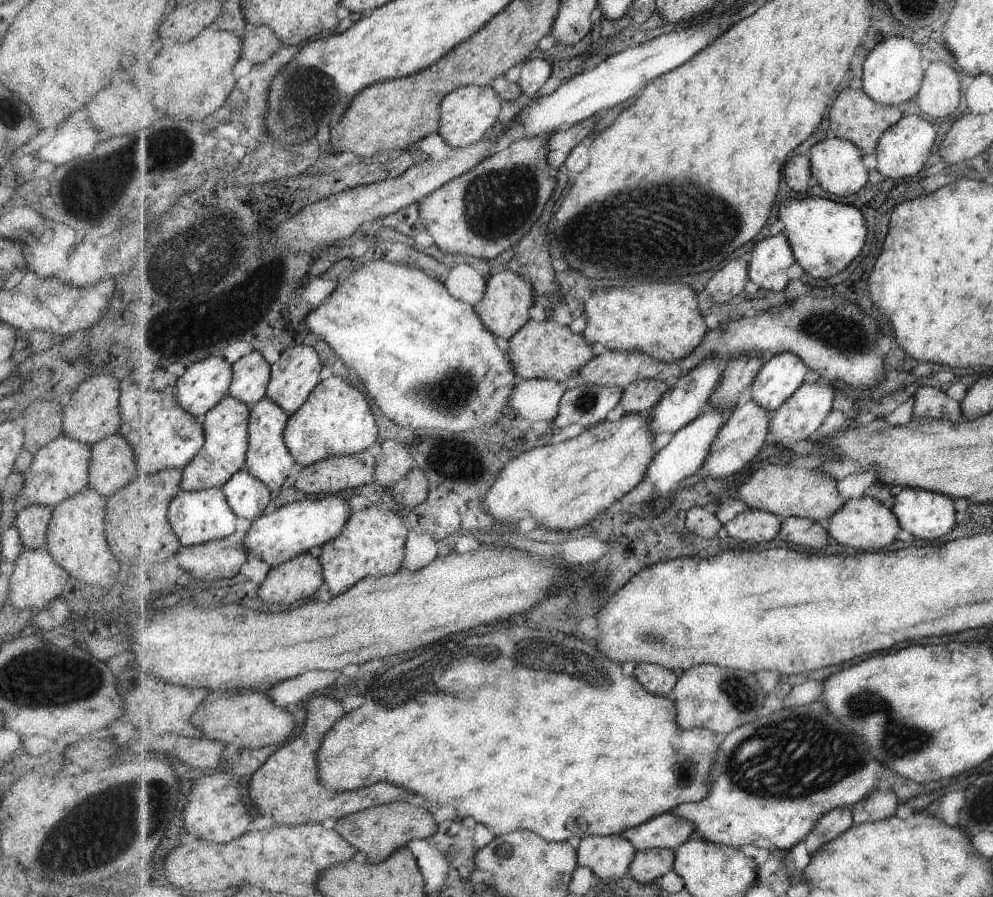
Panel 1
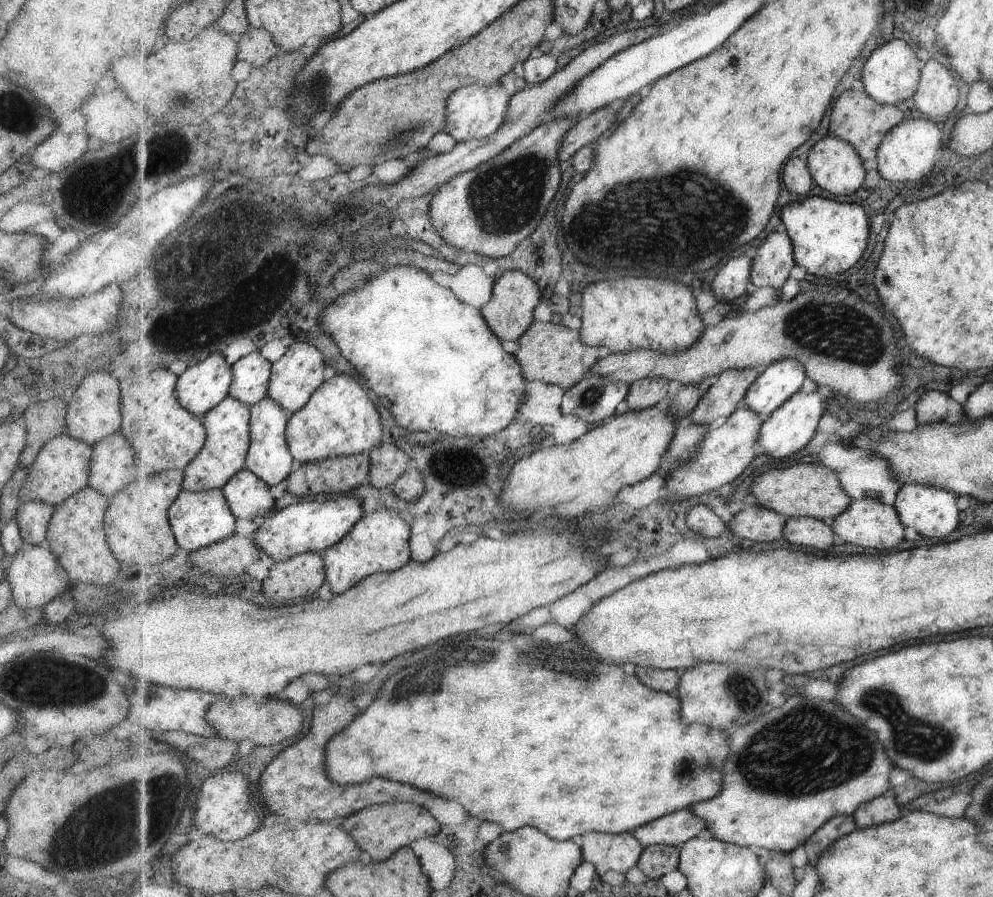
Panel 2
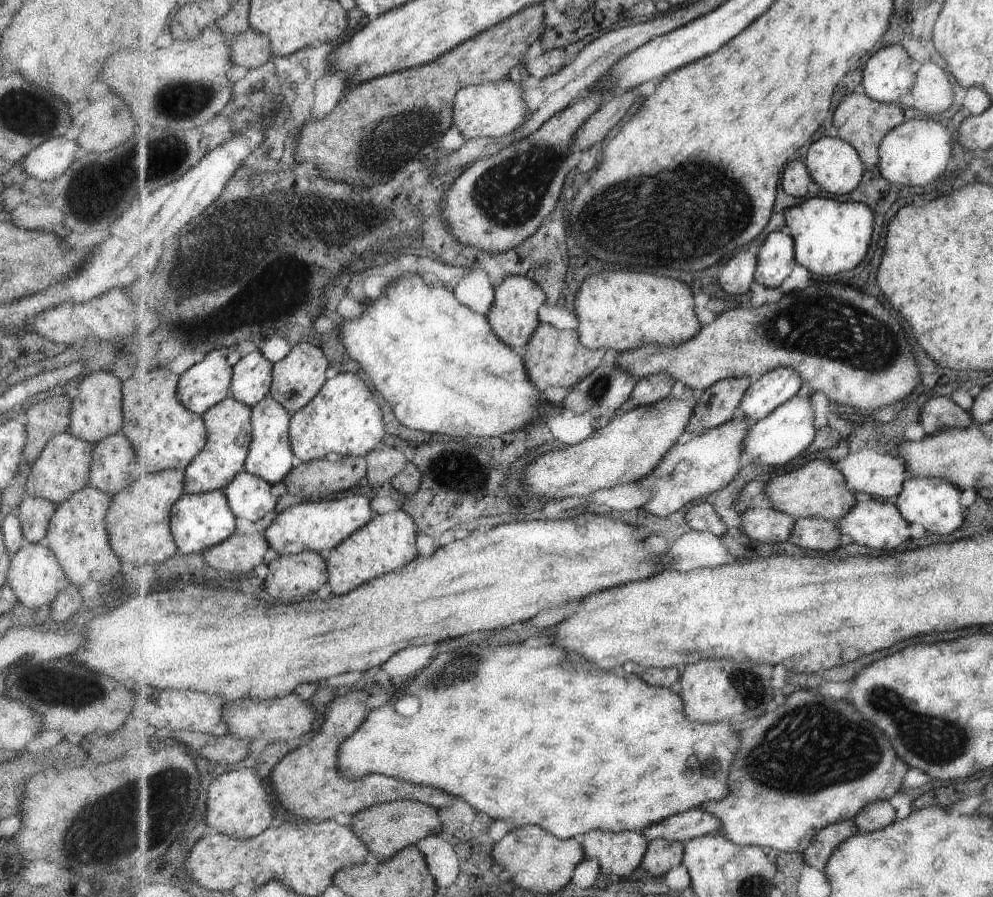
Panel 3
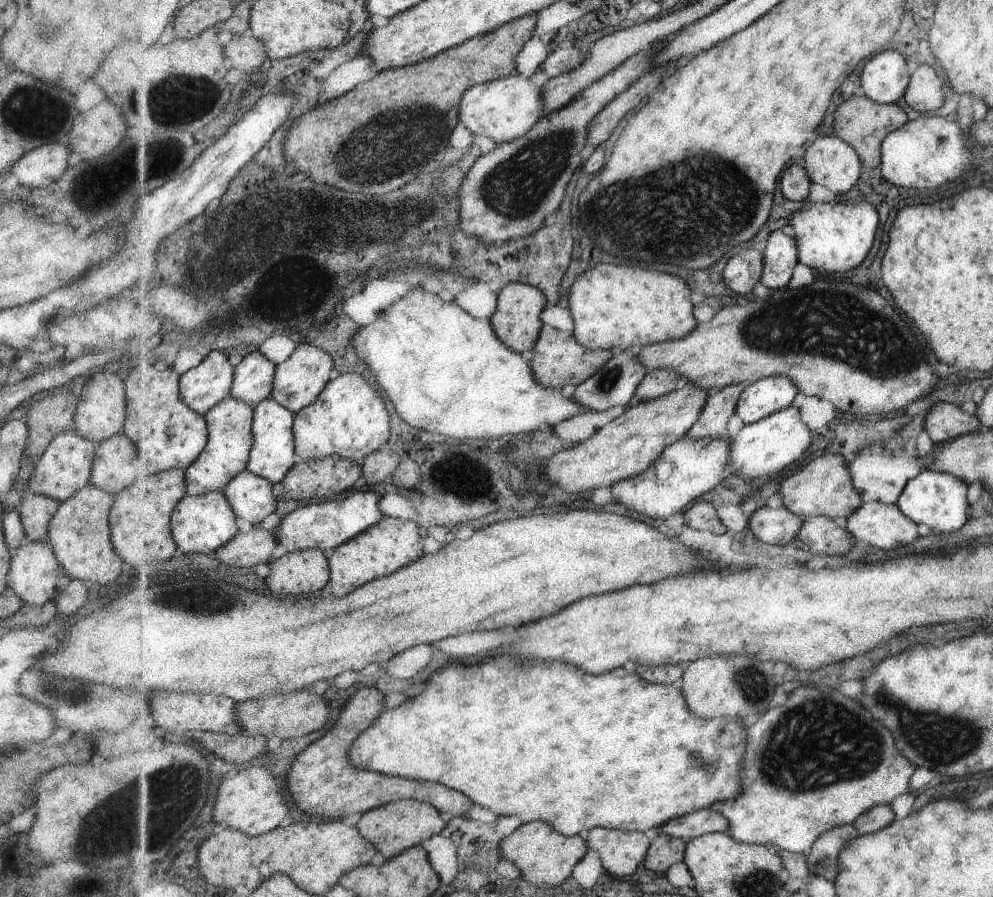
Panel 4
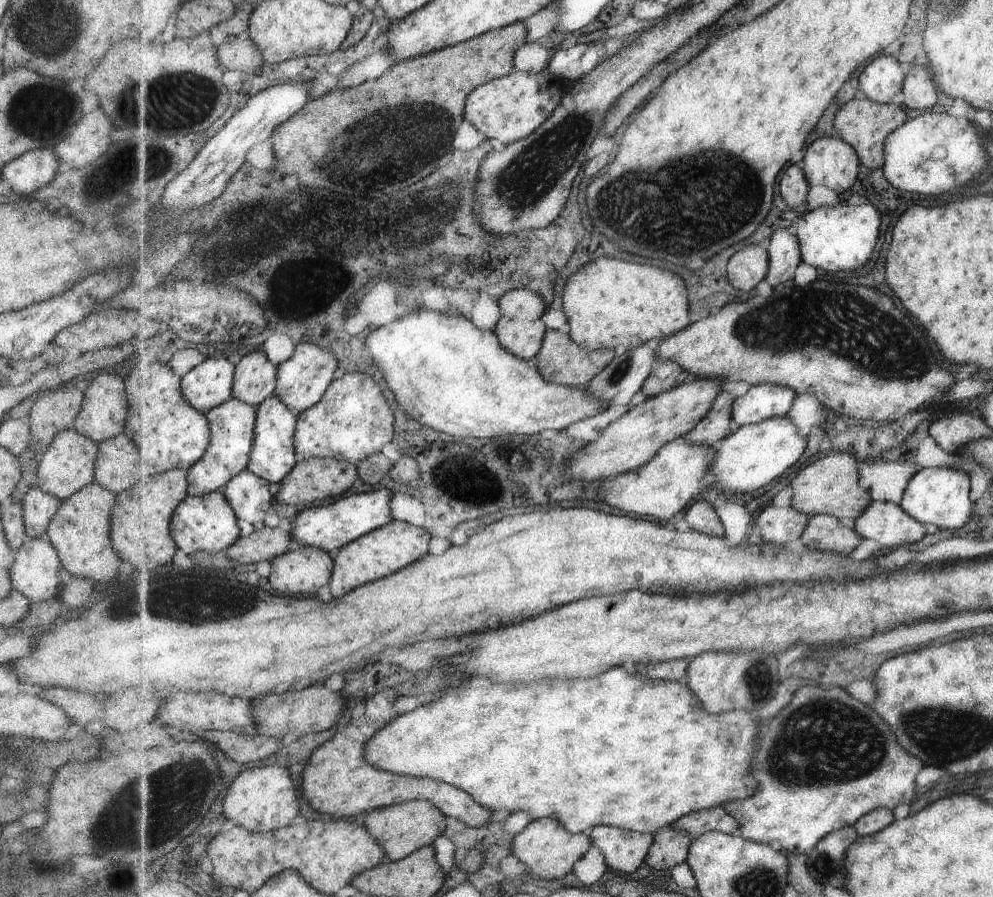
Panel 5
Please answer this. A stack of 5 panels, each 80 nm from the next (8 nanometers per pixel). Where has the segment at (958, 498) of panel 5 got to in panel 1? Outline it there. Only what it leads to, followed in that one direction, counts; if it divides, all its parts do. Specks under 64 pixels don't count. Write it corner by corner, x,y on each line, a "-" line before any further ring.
907,487
895,496
891,510
895,513
903,530
907,530
919,540
933,542
933,540
939,540
945,534
949,534
957,526
957,520
961,520
955,502
956,500
944,494

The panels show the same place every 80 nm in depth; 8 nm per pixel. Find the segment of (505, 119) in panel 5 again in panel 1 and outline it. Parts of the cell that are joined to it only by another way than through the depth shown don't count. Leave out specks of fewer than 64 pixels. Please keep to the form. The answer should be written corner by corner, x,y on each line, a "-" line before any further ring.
461,87
447,100
443,100
440,108
440,127
438,133
447,141
451,148
470,147
485,138
497,123
497,116
501,112
501,98
489,87

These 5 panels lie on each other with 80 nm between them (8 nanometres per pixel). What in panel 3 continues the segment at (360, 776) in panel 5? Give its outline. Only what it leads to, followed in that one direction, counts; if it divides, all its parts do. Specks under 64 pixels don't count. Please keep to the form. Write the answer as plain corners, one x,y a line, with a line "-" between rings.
348,691
335,697
327,706
320,731
307,744
292,750
270,776
272,792
289,816
303,821
333,821
337,814
357,814
372,806
400,801
419,801
436,809
449,806
455,799
448,792
435,787
418,785
401,779
370,774
362,779
348,779
338,767
338,750
365,721
373,710
366,703
367,692

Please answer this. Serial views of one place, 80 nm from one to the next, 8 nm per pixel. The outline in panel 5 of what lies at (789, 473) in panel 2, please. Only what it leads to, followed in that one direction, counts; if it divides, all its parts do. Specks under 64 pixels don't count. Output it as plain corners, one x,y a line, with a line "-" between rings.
851,453
824,454
822,458
806,466
790,481
789,486
793,492
790,504
810,517
833,515
840,521
851,524
873,502
869,491
859,484
859,463
856,456

